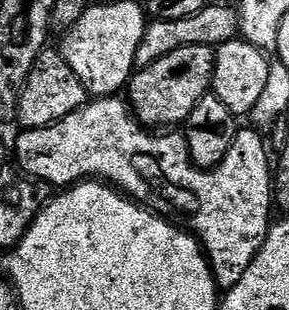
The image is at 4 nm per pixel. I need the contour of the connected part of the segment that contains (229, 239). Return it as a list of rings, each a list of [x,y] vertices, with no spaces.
[[[101,96],[86,101],[84,106],[49,126],[38,130],[22,129],[17,138],[16,165],[22,174],[44,182],[50,188],[68,188],[79,182],[96,180],[120,190],[146,208],[152,207],[162,218],[180,224],[200,242],[213,270],[213,279],[222,291],[235,288],[235,284],[243,280],[243,272],[251,268],[271,225],[271,158],[269,162],[265,142],[257,135],[260,133],[253,128],[238,129],[227,156],[223,156],[223,160],[213,169],[199,170],[190,161],[184,137],[180,133],[150,132],[142,128],[134,120],[126,103],[119,99],[117,96]]]

